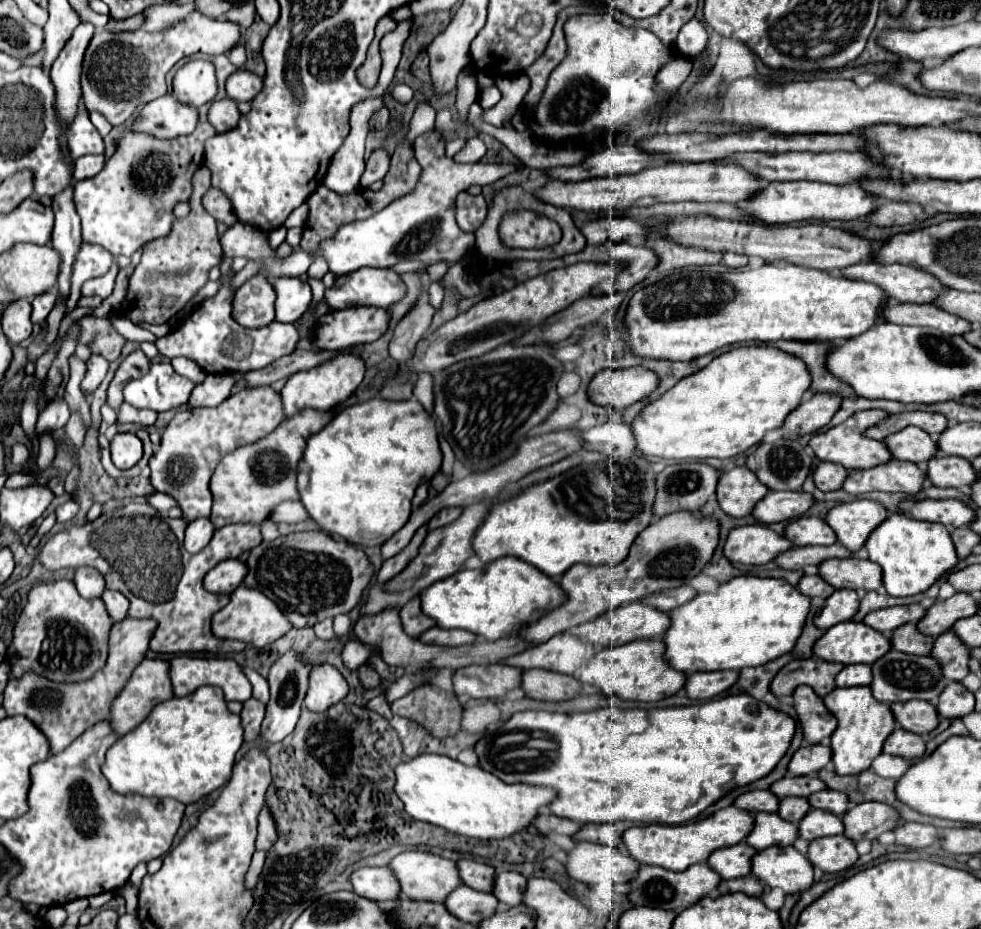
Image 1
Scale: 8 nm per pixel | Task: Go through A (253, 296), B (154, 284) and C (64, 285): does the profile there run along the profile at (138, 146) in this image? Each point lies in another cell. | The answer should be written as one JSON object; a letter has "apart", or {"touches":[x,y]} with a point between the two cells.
{"A":"apart","B":{"touches":[163,236]},"C":{"touches":[77,214]}}

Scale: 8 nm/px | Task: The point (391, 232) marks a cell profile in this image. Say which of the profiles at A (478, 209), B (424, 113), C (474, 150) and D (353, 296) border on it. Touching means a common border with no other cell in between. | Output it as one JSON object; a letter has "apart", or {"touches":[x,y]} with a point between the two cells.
{"A":{"touches":[455,218]},"B":{"touches":[420,135]},"C":{"touches":[464,163]},"D":{"touches":[364,267]}}

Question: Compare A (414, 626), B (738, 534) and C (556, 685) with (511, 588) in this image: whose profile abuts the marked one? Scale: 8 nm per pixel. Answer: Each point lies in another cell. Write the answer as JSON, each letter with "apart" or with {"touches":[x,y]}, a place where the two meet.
{"A":{"touches":[424,613]},"B":"apart","C":"apart"}

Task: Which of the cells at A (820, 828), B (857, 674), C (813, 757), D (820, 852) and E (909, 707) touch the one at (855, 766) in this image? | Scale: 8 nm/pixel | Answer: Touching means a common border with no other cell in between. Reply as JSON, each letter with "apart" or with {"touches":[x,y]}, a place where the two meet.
{"A":"apart","B":{"touches":[852,685]},"C":{"touches":[831,750]},"D":"apart","E":{"touches":[892,714]}}

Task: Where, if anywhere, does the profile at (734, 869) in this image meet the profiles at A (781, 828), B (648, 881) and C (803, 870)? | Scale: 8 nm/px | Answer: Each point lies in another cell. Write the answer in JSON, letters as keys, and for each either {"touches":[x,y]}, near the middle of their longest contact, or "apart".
{"A":{"touches":[750,844]},"B":{"touches":[714,870]},"C":{"touches":[750,862]}}

